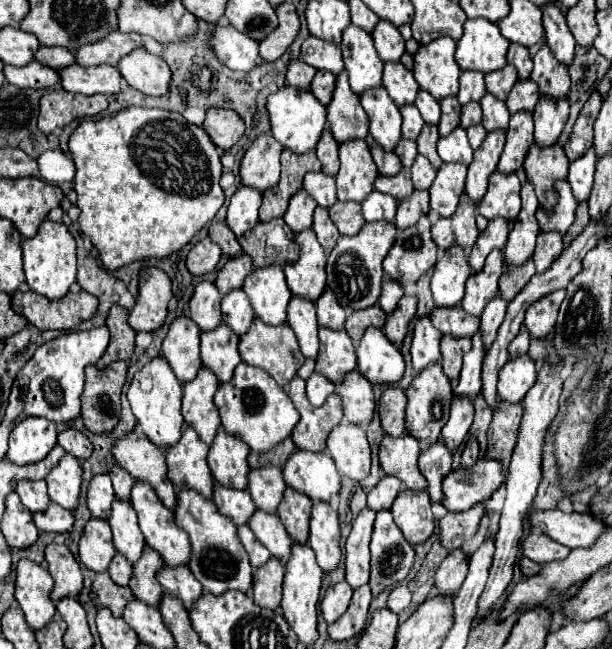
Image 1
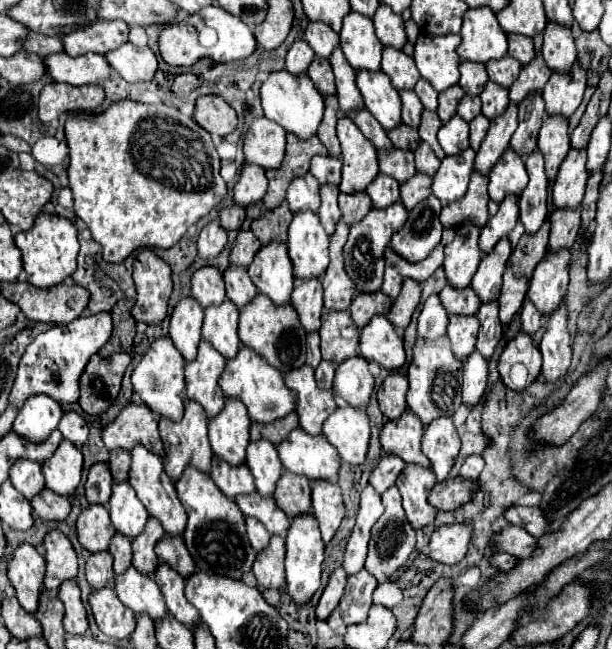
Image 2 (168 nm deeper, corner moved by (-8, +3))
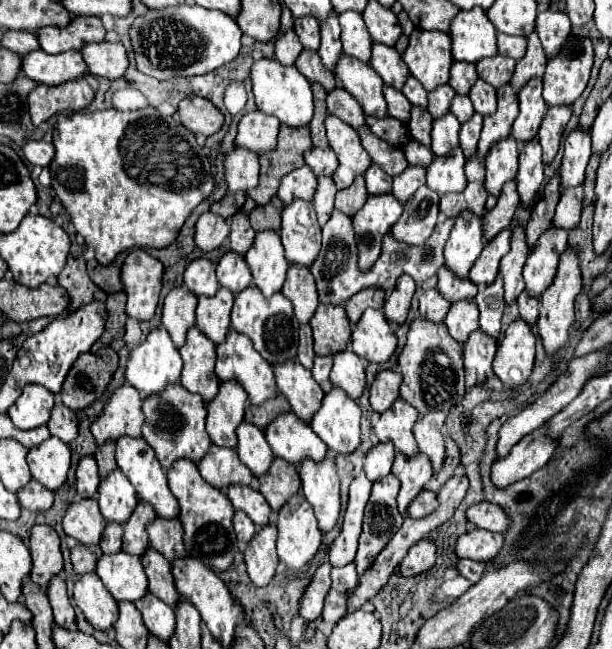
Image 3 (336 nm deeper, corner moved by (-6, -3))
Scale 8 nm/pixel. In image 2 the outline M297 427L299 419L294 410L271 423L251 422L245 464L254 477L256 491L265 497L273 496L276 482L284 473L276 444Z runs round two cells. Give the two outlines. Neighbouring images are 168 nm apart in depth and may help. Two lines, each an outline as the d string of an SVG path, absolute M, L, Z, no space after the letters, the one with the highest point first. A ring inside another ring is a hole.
M291 411L285 417L276 419L271 423L256 423L251 422L250 426L250 440L257 441L260 438L268 440L271 444L279 444L280 441L288 437L293 429L299 427L299 419L297 412Z
M264 438L257 441L249 440L245 464L247 464L254 477L256 491L265 497L272 497L276 482L284 473L276 444L271 444Z

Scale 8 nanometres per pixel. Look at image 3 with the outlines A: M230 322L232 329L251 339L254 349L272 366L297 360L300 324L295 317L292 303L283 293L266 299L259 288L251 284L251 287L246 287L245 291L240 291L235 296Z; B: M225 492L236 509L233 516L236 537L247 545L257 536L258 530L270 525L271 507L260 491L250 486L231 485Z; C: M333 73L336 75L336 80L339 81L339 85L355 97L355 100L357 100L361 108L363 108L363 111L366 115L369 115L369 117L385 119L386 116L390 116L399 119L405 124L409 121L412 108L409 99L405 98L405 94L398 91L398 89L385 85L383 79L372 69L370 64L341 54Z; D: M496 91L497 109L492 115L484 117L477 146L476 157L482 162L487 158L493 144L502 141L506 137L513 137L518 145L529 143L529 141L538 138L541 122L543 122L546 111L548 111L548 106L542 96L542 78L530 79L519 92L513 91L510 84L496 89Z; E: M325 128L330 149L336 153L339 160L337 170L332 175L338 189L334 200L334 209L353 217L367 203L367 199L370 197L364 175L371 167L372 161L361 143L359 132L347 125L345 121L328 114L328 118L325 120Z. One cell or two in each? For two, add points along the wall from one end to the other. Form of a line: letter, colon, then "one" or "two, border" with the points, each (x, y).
A: one
B: two, border (236, 510), (242, 510), (258, 529)
C: two, border (384, 84), (382, 92), (389, 115)
D: two, border (518, 92), (517, 116), (510, 128), (510, 135)
E: two, border (363, 176), (359, 175), (348, 186), (338, 190)

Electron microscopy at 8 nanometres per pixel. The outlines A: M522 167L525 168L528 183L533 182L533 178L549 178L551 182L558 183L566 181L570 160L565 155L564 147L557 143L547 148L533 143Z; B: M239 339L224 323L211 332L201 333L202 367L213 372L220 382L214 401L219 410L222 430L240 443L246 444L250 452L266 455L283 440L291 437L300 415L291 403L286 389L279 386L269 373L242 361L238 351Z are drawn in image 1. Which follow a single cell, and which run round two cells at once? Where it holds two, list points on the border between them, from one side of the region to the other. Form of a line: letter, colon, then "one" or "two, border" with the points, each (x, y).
A: one
B: two, border (242, 361), (234, 368), (232, 378), (229, 381), (220, 383)

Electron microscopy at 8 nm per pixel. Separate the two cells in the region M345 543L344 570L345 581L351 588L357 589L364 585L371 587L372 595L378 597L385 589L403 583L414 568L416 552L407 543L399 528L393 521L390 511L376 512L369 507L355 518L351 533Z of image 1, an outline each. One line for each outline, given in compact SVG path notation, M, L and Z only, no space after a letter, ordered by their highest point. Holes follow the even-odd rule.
M365 507L355 518L351 533L345 543L344 580L354 589L369 584L371 573L370 542L375 520L375 511Z
M390 511L376 512L376 520L370 542L370 556L371 573L368 585L371 587L374 597L378 597L385 589L390 590L390 588L399 585L399 583L403 583L414 568L416 558L414 547L404 539L402 532L395 525Z

